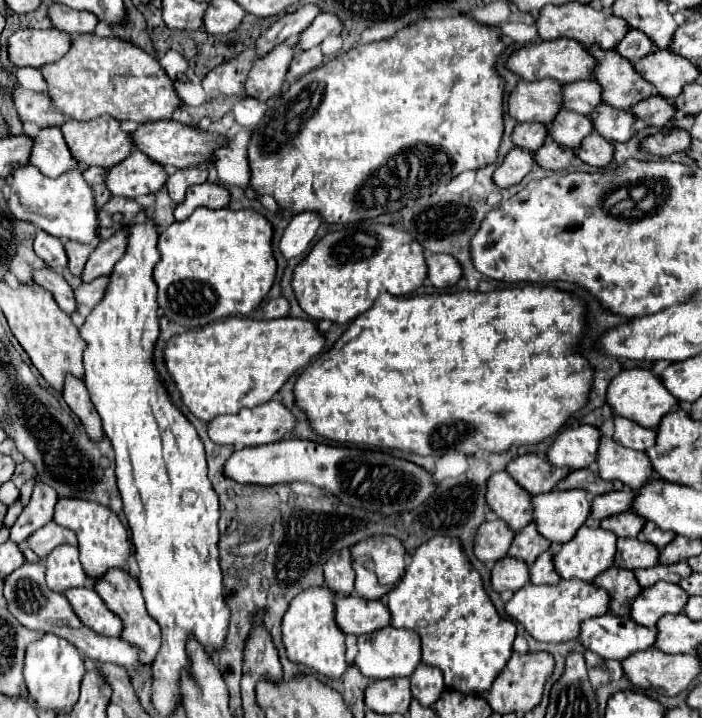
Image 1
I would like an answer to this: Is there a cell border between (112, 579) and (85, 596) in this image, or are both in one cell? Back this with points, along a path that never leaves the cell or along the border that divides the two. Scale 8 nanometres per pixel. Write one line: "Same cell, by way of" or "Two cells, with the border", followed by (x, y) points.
Two cells, with the border (89, 584), (92, 585), (95, 592), (103, 599), (109, 610), (117, 614), (123, 621), (124, 628), (121, 637)

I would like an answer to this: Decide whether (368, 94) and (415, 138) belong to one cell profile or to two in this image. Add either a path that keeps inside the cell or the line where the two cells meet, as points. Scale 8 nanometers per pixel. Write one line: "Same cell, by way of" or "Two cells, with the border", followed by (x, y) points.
Same cell, by way of (401, 106)

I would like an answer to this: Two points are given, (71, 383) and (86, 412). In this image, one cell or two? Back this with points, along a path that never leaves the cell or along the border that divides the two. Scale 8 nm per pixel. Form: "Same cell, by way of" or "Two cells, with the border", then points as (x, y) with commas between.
Same cell, by way of (82, 397)

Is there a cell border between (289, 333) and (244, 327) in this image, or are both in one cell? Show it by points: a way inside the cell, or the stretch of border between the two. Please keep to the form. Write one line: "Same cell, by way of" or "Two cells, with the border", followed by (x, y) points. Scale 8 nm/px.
Same cell, by way of (261, 342)

